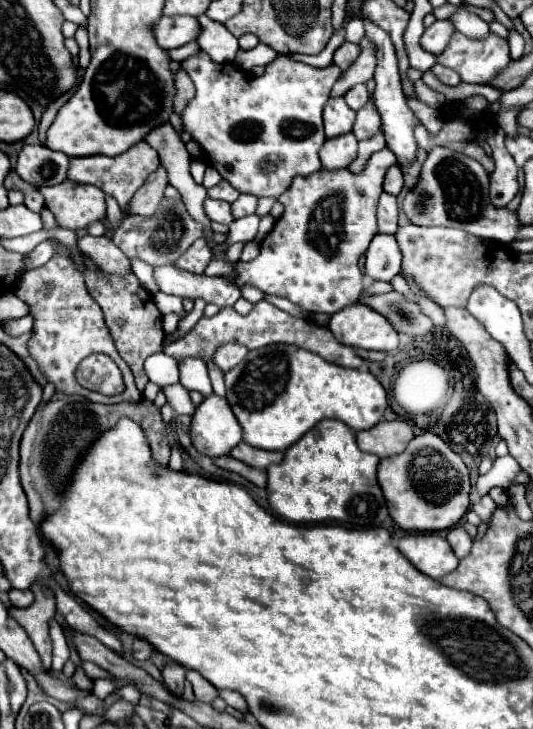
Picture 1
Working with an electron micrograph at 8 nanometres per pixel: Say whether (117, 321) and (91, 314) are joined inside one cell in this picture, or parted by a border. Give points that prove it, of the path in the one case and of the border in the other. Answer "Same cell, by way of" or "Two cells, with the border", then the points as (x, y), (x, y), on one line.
Two cells, with the border (84, 274), (88, 294), (102, 309), (114, 346), (118, 354), (130, 367), (136, 386), (142, 393)

